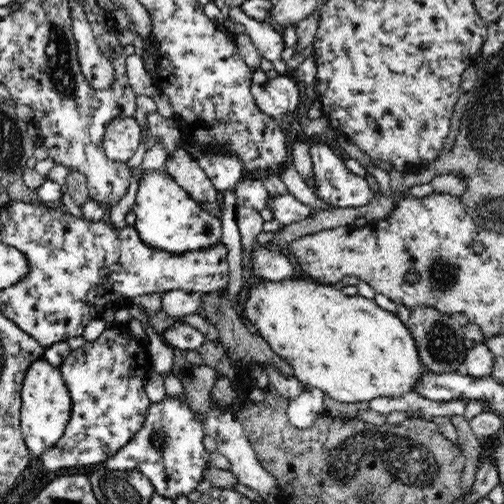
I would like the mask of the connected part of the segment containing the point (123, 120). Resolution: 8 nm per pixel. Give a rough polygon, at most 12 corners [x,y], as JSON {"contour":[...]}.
{"contour":[[134,117],[106,124],[103,149],[126,164],[142,142]]}

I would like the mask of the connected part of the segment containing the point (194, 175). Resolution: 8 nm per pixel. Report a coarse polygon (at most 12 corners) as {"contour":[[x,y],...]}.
{"contour":[[183,146],[165,170],[199,204],[223,194]]}

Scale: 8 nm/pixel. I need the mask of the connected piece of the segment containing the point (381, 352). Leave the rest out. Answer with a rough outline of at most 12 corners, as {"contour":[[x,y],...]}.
{"contour":[[304,276],[244,291],[243,320],[348,403],[429,372],[396,313]]}

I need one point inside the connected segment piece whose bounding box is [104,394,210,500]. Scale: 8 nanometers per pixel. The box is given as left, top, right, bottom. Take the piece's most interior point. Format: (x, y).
(168, 449)

